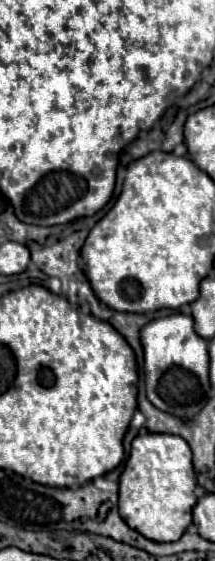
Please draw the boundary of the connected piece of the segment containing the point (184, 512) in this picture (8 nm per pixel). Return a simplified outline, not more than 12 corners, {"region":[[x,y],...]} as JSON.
{"region":[[184,438],[132,440],[120,516],[148,540],[192,522],[196,474]]}

